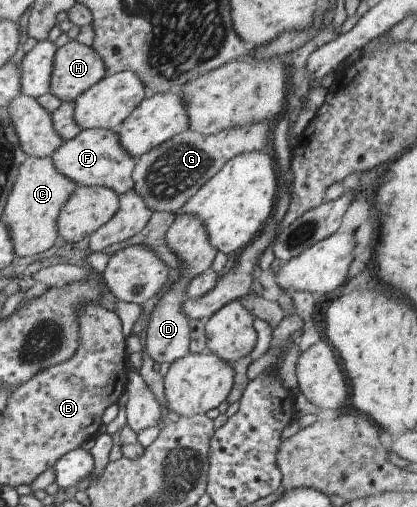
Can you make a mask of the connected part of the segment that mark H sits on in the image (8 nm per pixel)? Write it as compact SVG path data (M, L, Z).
M70 40L54 55L49 92L64 103L73 102L105 76L104 61L92 46Z

